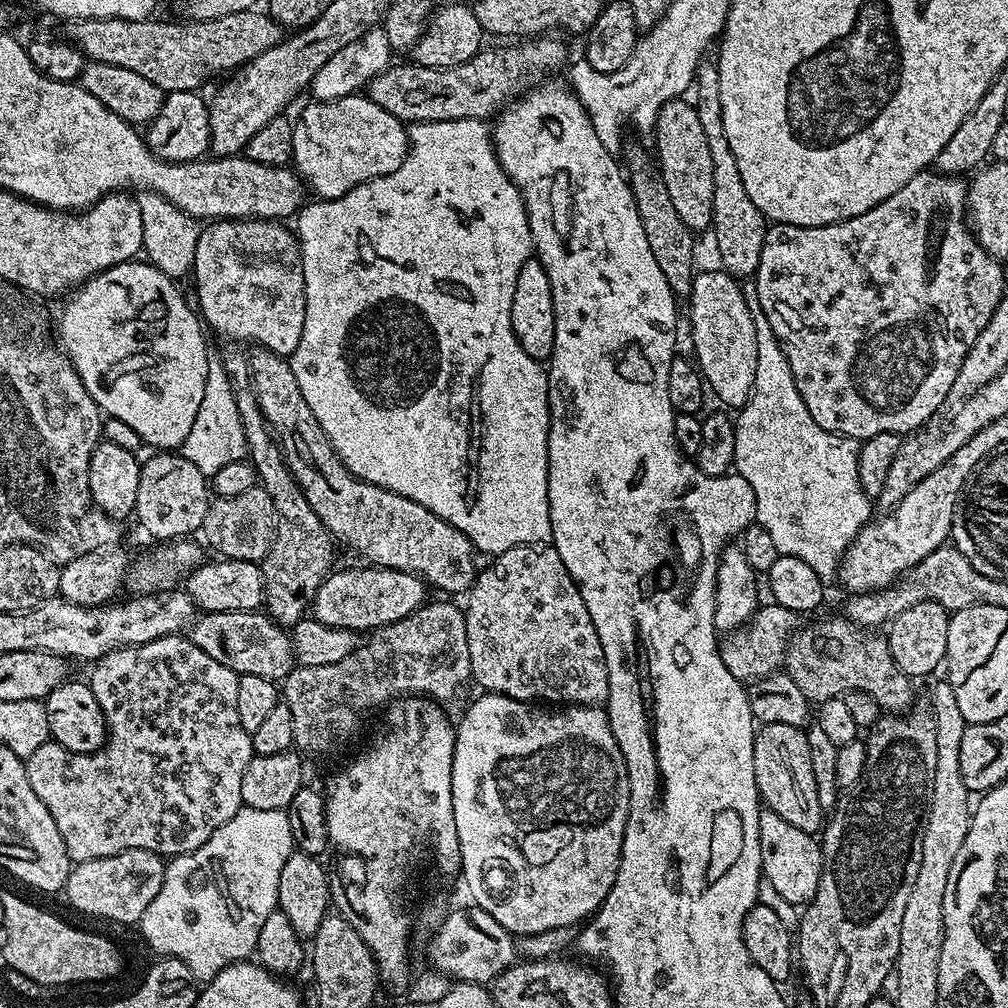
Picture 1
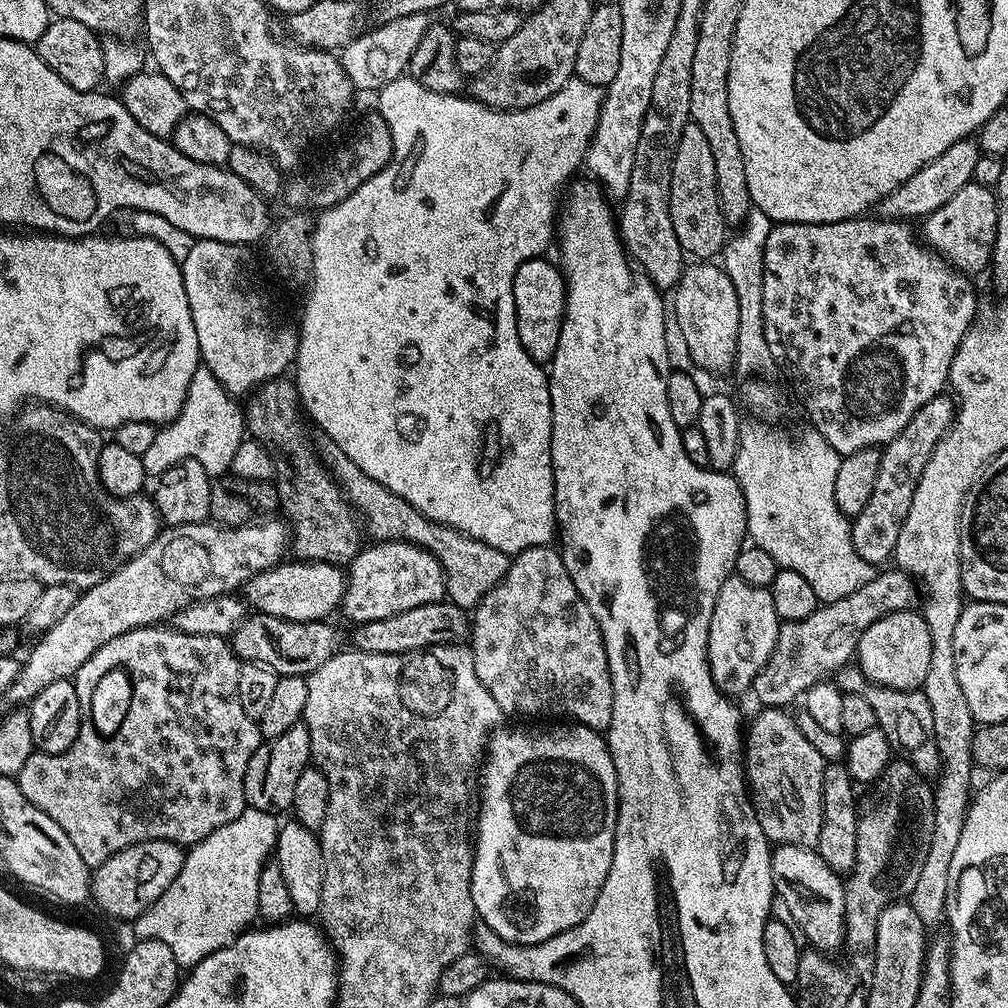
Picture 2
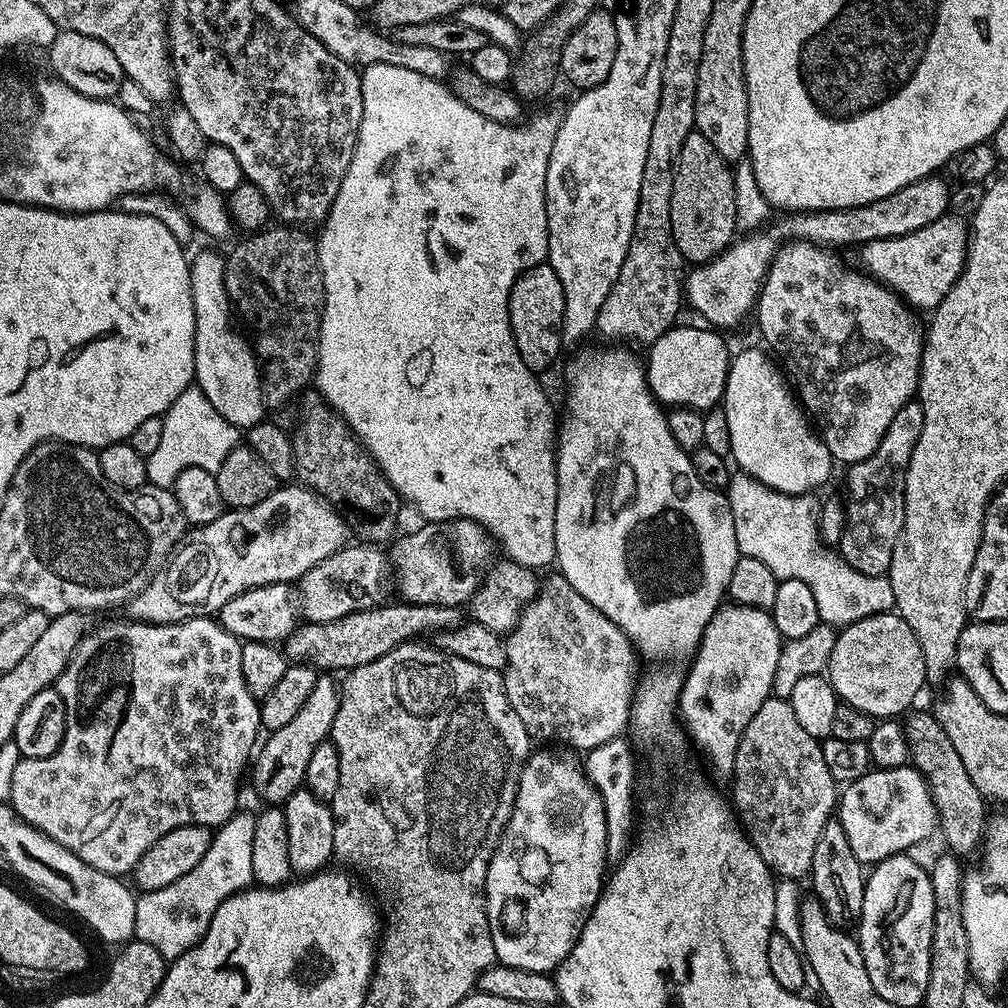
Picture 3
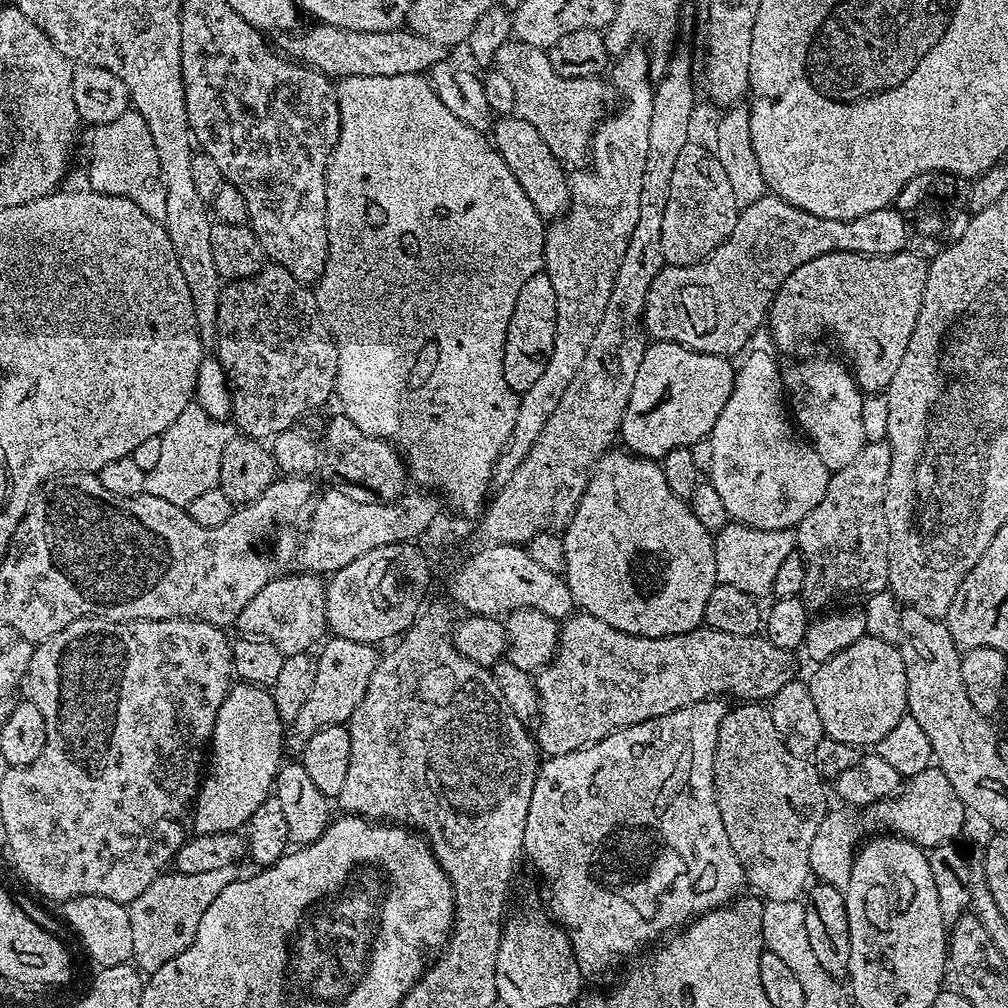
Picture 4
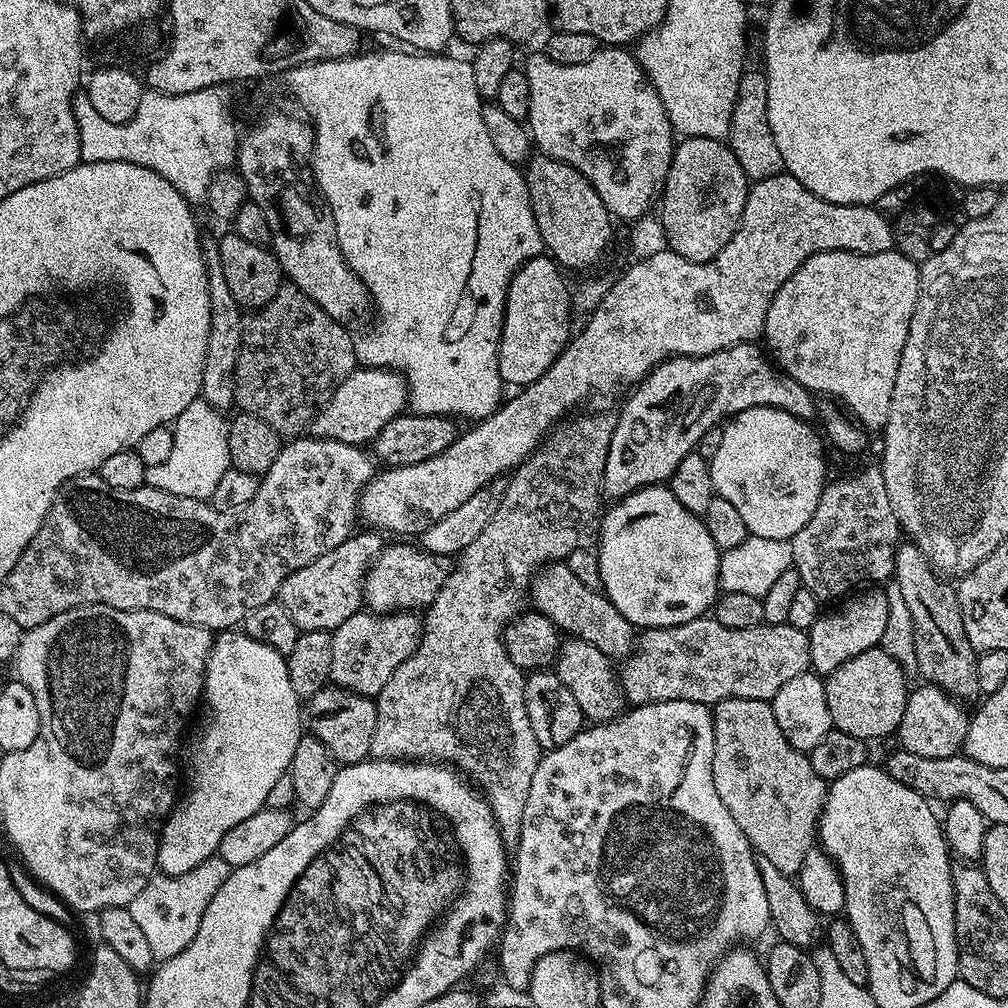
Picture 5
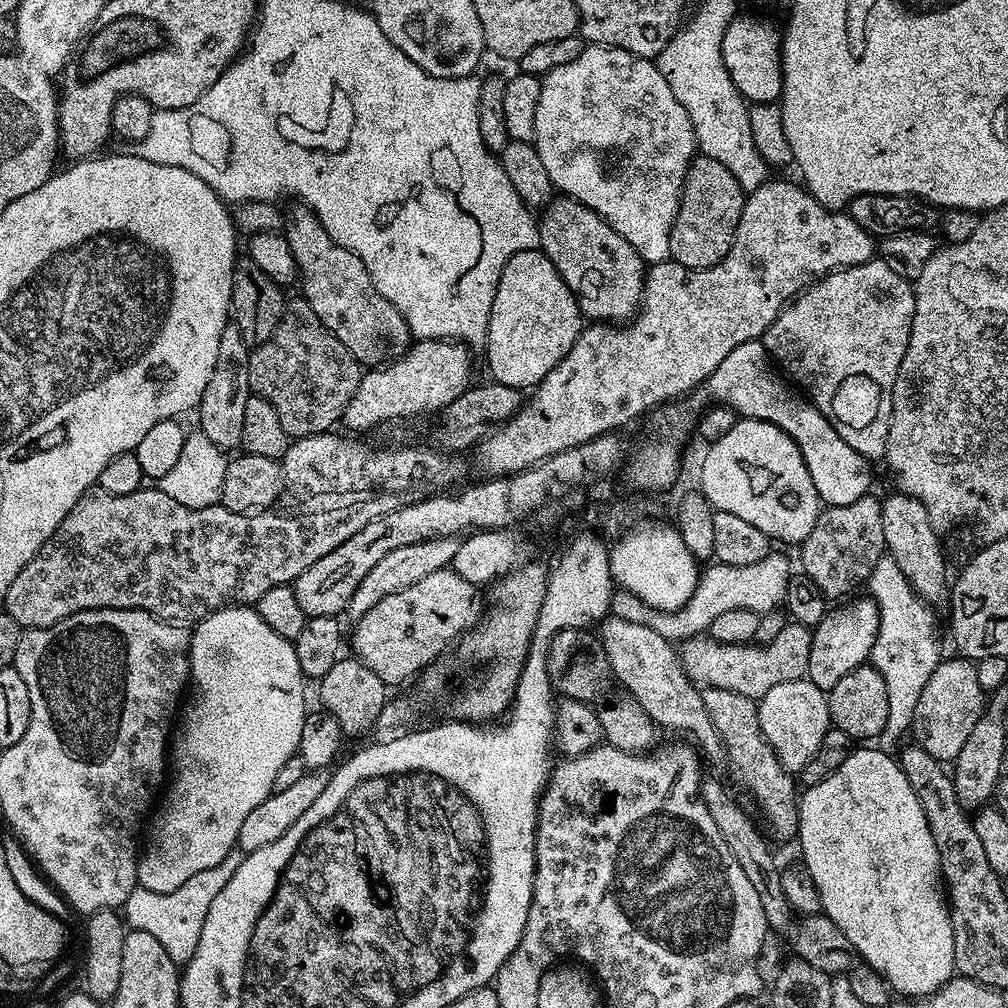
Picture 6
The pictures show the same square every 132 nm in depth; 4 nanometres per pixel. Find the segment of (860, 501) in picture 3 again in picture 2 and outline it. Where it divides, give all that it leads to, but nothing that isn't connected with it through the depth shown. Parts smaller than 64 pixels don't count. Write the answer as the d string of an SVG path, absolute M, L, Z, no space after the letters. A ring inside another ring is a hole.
M941 394L930 398L926 406L922 406L906 422L899 434L893 440L883 445L878 466L878 482L874 482L874 494L870 494L870 502L866 502L866 510L851 521L852 541L854 550L866 562L873 566L884 566L893 559L898 530L902 530L902 522L906 522L906 514L910 514L910 502L914 502L914 490L918 486L918 478L922 478L922 470L926 470L926 462L930 462L930 454L944 437L944 433L952 427L956 418L956 404L953 397Z

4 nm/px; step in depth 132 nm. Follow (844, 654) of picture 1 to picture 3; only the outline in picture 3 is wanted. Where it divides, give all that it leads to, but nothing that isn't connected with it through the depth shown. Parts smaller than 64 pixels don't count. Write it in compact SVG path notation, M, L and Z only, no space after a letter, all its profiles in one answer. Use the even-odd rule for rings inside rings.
M913 711L905 719L905 732L909 744L909 757L913 767L925 778L938 810L940 834L948 844L947 849L956 857L966 860L981 847L986 831L988 802L970 779L958 750L951 745L943 726L933 713Z

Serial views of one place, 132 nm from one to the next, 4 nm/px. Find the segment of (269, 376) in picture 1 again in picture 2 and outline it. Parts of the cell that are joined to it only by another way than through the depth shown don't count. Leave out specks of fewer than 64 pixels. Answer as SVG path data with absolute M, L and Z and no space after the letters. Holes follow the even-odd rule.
M315 433L314 447L333 480L347 496L348 503L358 513L367 535L368 532L372 535L373 541L401 540L424 548L430 554L434 554L434 558L438 558L444 571L446 596L452 603L465 610L475 609L476 605L482 602L484 595L494 590L498 582L502 582L510 563L509 553L494 550L494 546L486 546L486 542L478 542L478 538L470 538L457 528L426 518L426 514L414 510L414 506L410 506L406 498L398 498L398 494L386 490L382 482L374 482L370 474L362 474L362 470L358 470L358 466L354 466L354 462L350 462L350 458L346 458L342 450L338 450L336 443L326 433Z

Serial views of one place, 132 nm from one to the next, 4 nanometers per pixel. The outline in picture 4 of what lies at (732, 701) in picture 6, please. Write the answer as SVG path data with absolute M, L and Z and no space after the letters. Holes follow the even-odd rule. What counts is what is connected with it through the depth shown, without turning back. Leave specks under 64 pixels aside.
M740 702L736 709L725 711L720 724L720 738L716 745L716 777L718 799L724 809L724 822L732 833L732 844L740 853L747 871L765 888L772 898L792 898L809 887L811 843L825 815L830 809L825 773L815 759L799 756L784 741L781 725L773 709L764 702Z

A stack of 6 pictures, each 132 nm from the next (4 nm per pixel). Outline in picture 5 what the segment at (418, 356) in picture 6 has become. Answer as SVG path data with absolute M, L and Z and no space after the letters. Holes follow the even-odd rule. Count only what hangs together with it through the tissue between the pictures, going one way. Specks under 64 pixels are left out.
M357 367L346 378L346 382L334 390L330 402L326 402L326 406L322 406L319 414L312 419L311 435L318 440L333 440L357 446L371 445L382 426L405 411L408 389L404 377L391 368Z

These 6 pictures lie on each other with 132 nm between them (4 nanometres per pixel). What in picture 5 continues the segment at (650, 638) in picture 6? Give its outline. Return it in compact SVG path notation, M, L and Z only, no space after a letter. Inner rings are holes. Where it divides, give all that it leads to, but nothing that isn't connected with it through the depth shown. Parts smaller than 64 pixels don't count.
M557 562L541 567L537 571L536 575L532 577L532 587L530 589L531 607L544 616L551 618L561 633L578 640L590 642L590 646L598 646L598 650L602 650L602 654L606 654L613 661L623 661L631 653L638 639L637 629L626 618L622 618L622 614L618 614L614 602L610 602L603 591L597 590L595 592L590 585L583 584L567 568L568 566L567 563Z

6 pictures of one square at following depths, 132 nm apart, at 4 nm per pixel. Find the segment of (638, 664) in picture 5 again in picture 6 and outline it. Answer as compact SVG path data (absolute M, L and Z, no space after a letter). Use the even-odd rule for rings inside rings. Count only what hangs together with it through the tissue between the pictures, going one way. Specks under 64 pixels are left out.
M788 622L785 628L778 633L778 638L769 644L723 644L713 636L701 634L679 645L680 662L684 672L692 680L693 684L701 689L718 688L720 690L734 690L734 694L746 694L750 699L759 701L773 686L779 686L781 682L802 680L807 677L810 666L810 642L812 641L812 628L807 624Z

